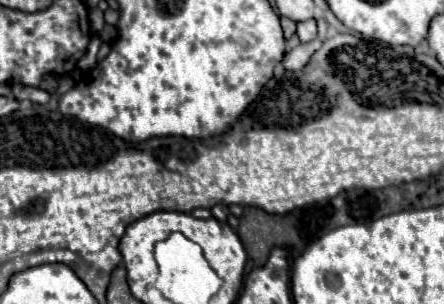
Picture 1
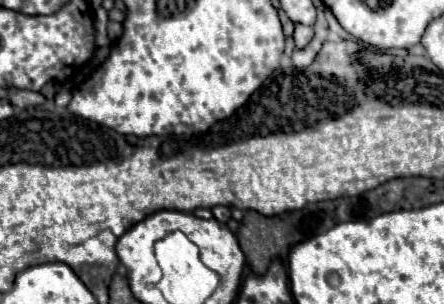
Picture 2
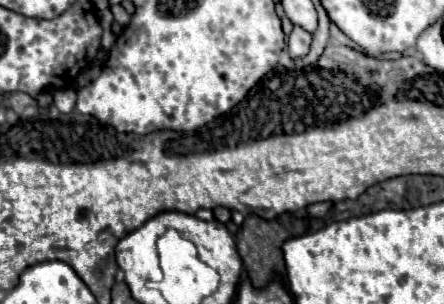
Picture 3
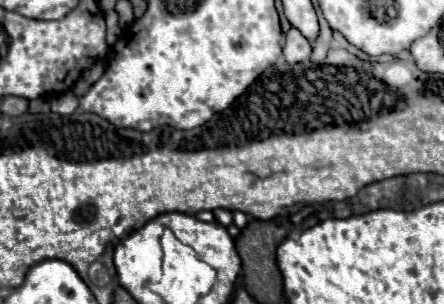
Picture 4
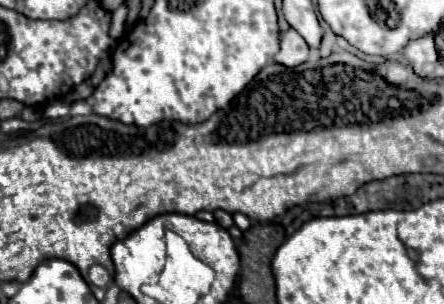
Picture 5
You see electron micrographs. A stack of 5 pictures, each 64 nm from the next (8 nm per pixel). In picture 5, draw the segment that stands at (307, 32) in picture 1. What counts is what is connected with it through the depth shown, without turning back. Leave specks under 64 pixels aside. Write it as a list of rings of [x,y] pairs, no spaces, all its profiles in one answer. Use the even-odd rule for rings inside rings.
[[[290,28],[288,32],[282,34],[280,52],[276,54],[276,62],[284,64],[284,66],[298,66],[298,64],[306,62],[308,56],[310,56],[308,44],[304,44],[304,38],[294,28]]]

